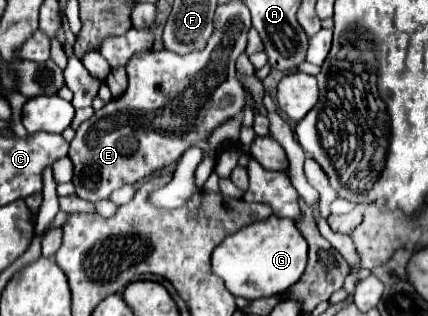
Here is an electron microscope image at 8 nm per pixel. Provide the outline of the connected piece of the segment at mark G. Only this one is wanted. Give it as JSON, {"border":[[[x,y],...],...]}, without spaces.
{"border":[[[269,216],[259,222],[251,222],[239,232],[227,236],[211,256],[213,274],[223,280],[233,296],[243,296],[247,300],[267,298],[289,290],[299,282],[307,264],[307,242],[297,230],[291,218]]]}

